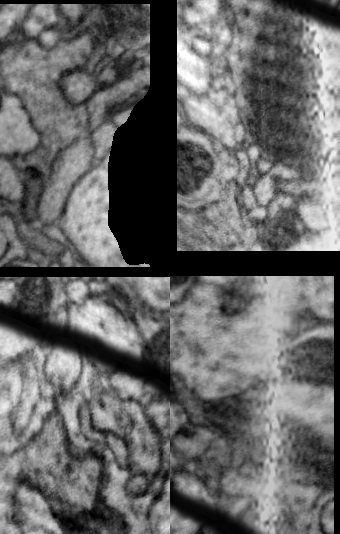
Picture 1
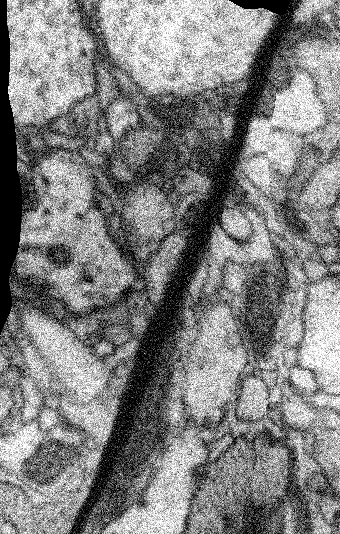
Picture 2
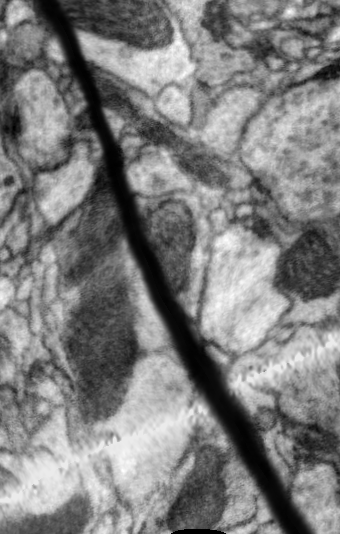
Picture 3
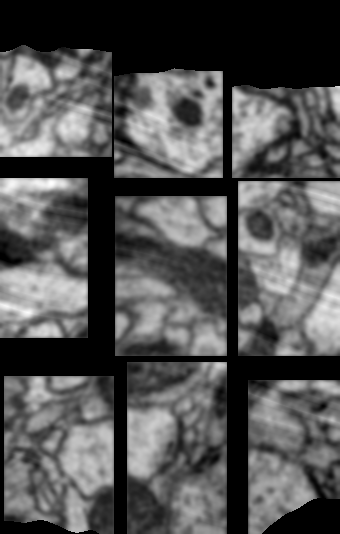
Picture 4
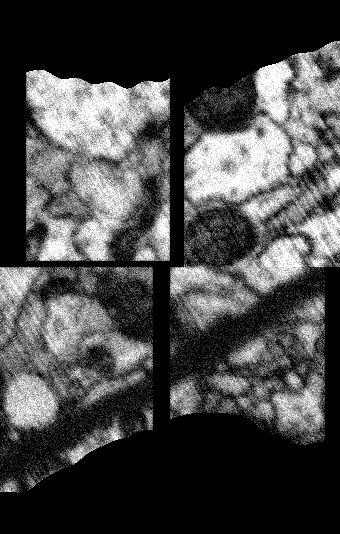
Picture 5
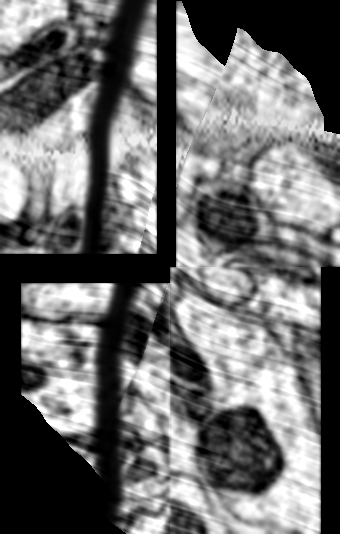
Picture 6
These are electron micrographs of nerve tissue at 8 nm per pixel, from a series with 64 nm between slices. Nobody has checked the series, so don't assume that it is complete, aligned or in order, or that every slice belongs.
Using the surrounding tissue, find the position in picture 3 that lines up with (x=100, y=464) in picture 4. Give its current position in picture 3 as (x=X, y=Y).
(x=247, y=305)

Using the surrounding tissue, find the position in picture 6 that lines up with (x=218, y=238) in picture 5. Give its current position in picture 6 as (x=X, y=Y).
(x=227, y=220)

